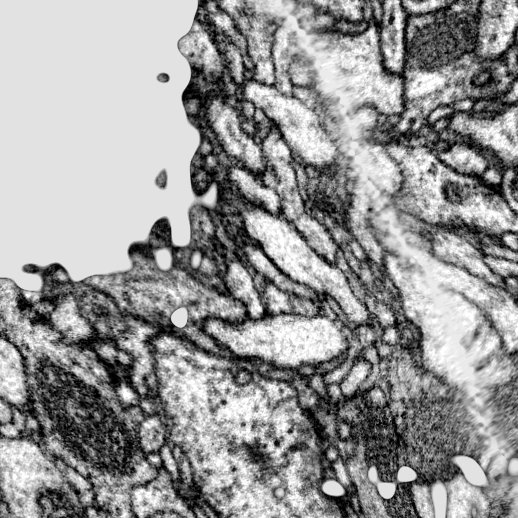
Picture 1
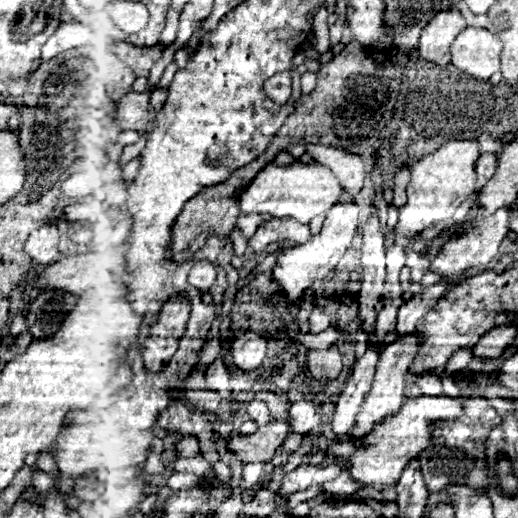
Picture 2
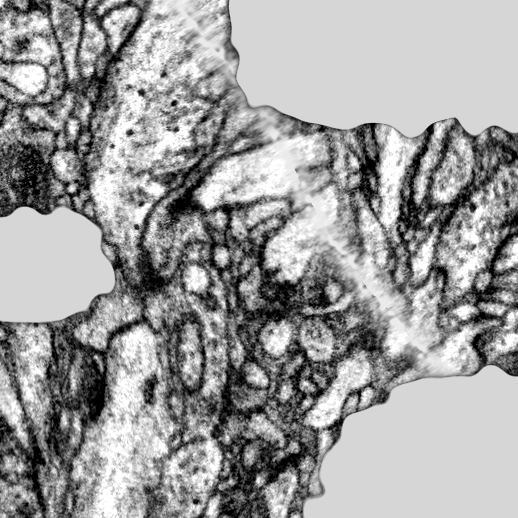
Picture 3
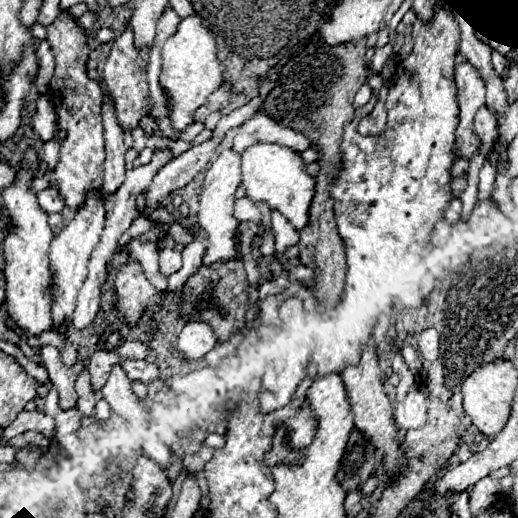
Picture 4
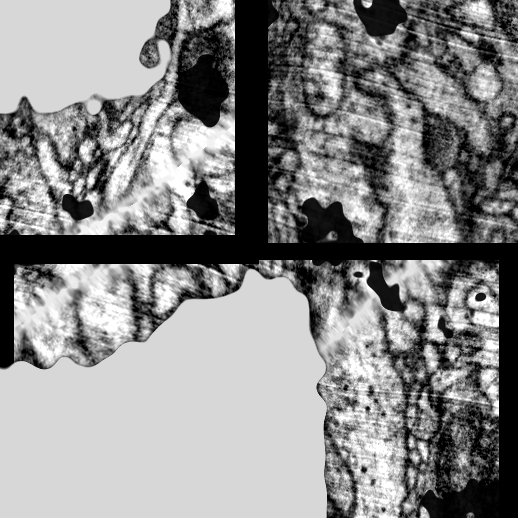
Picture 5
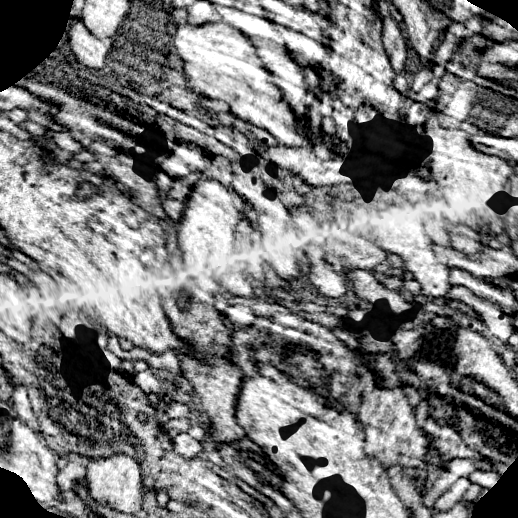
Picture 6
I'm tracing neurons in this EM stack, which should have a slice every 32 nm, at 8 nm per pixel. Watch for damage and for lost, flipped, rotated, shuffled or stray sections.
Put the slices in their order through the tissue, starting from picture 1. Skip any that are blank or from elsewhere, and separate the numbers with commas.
1, 6, 3, 2, 4, 5

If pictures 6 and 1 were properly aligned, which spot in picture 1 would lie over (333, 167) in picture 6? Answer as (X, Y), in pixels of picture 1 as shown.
(363, 213)

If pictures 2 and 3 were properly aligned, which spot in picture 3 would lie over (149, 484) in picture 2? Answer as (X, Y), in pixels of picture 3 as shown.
(239, 498)

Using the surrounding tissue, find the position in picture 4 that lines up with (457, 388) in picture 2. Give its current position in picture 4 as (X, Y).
(29, 179)

